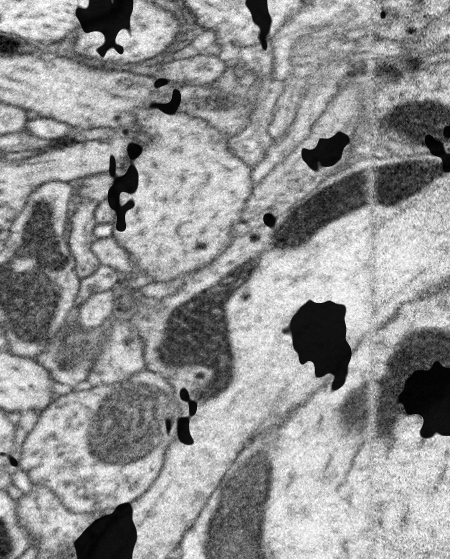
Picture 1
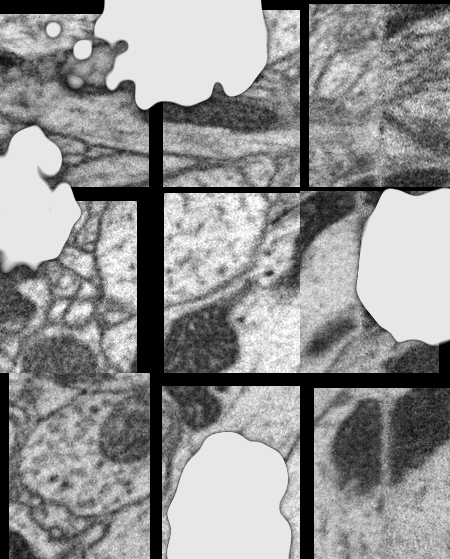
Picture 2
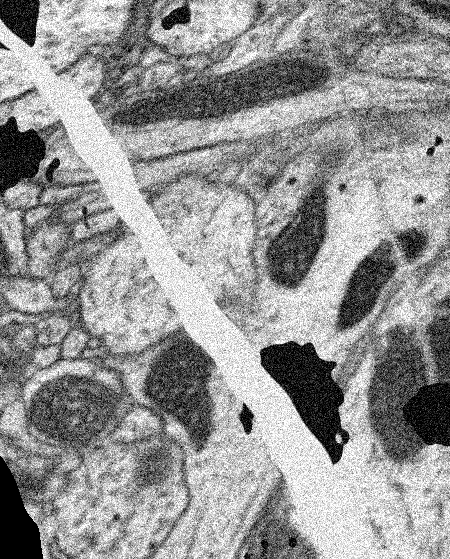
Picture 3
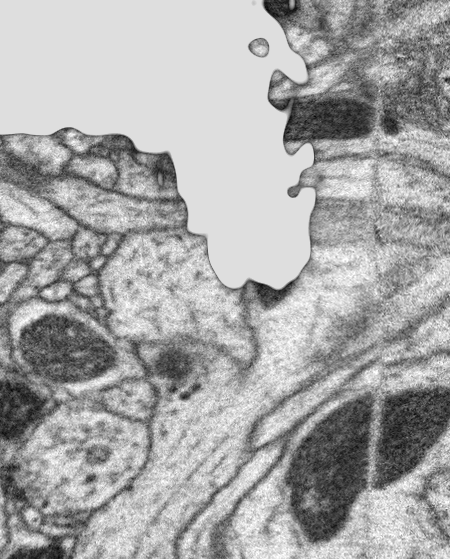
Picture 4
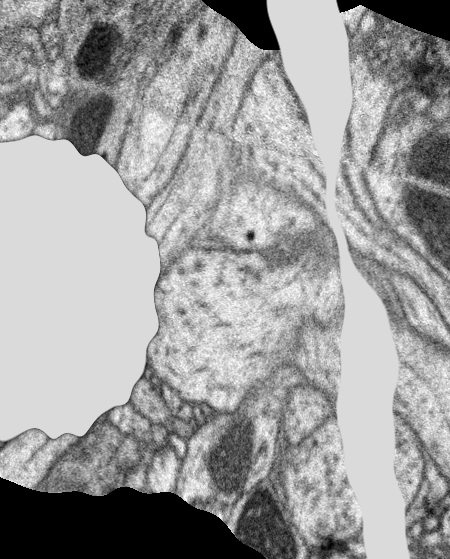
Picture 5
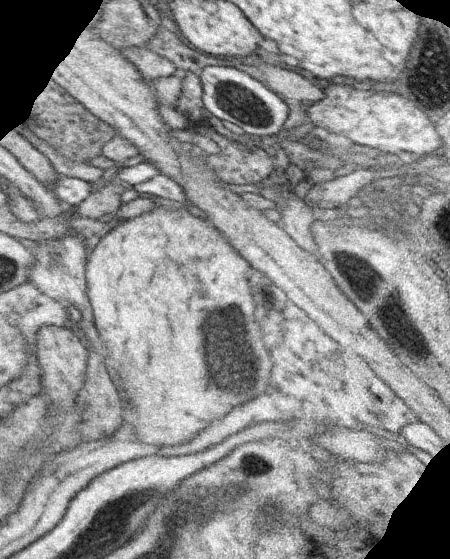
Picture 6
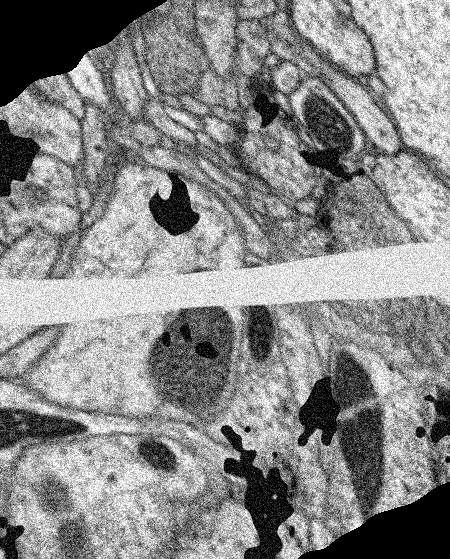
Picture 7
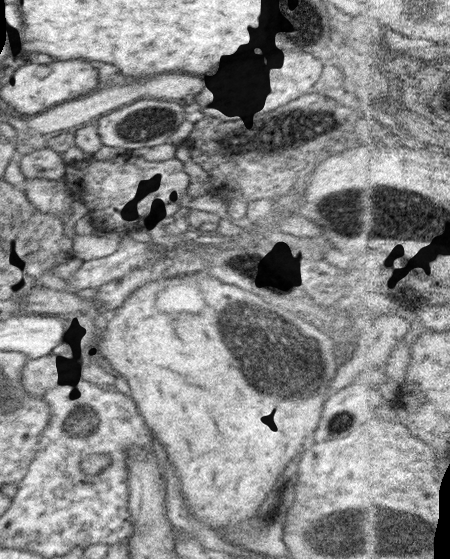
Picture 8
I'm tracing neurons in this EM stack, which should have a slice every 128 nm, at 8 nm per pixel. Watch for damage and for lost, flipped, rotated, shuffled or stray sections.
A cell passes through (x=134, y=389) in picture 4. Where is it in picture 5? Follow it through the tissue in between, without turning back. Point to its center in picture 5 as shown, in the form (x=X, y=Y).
(x=305, y=408)

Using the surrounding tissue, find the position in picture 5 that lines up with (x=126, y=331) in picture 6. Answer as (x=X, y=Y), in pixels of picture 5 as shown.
(x=281, y=359)

